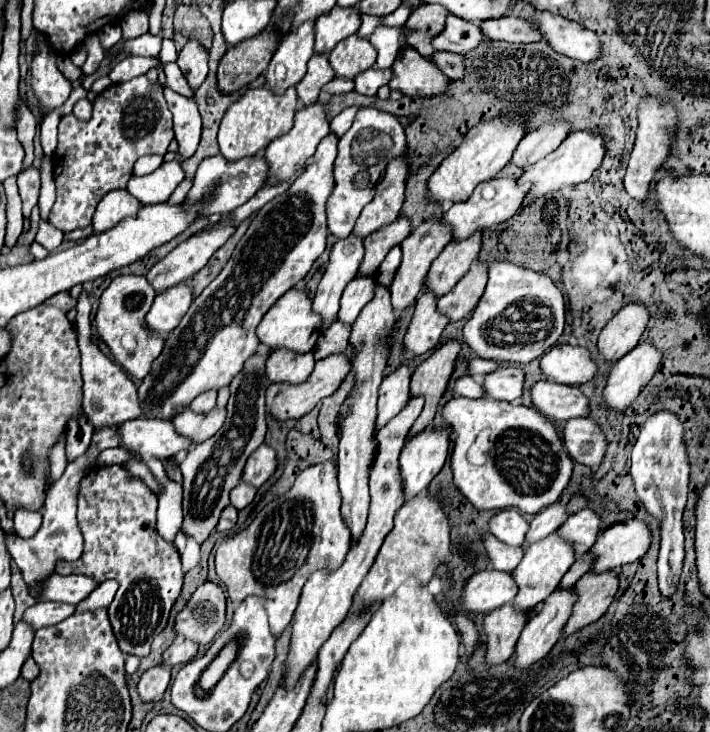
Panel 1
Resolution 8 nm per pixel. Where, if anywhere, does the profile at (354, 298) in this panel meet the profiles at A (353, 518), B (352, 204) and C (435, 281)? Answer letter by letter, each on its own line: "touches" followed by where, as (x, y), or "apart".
A: touches (365, 305)
B: apart
C: apart

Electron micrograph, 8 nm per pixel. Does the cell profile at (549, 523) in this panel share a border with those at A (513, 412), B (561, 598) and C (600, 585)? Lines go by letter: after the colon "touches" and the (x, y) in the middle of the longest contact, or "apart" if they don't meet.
A: touches (547, 506)
B: apart
C: apart

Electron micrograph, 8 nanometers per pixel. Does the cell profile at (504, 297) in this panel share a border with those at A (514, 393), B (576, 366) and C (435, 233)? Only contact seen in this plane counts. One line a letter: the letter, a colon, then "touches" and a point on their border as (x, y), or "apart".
A: touches (510, 364)
B: touches (549, 349)
C: apart

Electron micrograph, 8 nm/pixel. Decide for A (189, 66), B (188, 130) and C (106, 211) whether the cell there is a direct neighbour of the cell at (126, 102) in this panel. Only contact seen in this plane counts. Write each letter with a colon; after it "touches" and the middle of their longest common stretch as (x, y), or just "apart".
A: apart
B: touches (170, 111)
C: touches (100, 200)

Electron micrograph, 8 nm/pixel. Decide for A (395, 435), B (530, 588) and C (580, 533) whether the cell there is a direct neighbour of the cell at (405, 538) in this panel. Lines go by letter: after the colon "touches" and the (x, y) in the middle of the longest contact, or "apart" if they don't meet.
A: touches (377, 552)
B: apart
C: apart

